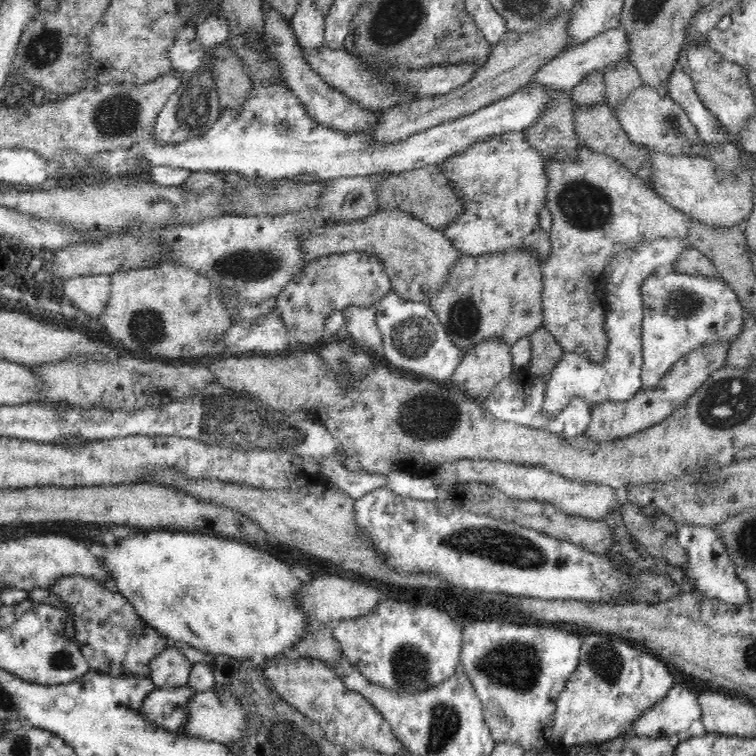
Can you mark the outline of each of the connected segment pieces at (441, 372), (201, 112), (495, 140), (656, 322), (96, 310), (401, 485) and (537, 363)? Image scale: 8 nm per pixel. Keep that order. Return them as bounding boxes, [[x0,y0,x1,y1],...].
[[376,290,463,383],[154,64,221,144],[440,132,550,265],[640,272,746,389],[63,274,111,317],[384,471,439,500],[528,326,564,376]]

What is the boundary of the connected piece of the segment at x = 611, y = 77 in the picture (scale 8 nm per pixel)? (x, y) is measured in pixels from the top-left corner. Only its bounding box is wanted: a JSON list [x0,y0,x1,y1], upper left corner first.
[603,58,643,112]

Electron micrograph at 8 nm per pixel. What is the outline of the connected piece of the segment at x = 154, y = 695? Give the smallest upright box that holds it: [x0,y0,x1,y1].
[141,686,197,732]

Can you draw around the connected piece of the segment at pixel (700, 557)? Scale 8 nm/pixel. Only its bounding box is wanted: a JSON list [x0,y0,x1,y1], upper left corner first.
[677,524,749,606]

